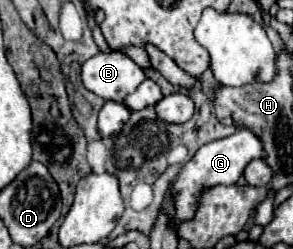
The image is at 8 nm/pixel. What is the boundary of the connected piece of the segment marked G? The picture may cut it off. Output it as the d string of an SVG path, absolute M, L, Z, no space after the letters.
M238 128L232 136L226 136L226 138L214 140L210 144L204 144L194 154L194 158L184 164L184 168L180 170L180 174L176 176L176 180L170 186L170 190L174 192L174 202L176 202L174 226L178 226L182 220L190 220L194 216L198 194L204 186L236 184L240 180L246 164L254 158L264 158L264 156L266 156L266 152L262 148L262 140L258 140L258 136L254 136L254 132L250 132L248 128Z

